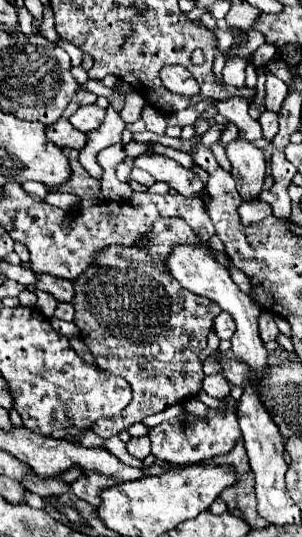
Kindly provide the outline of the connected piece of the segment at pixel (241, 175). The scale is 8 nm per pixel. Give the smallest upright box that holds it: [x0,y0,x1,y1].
[227,138,265,200]

